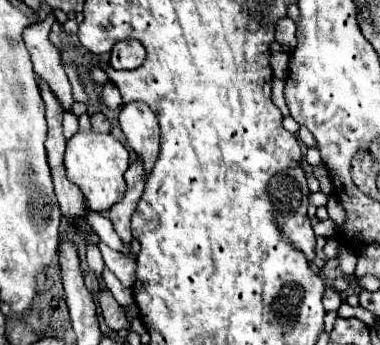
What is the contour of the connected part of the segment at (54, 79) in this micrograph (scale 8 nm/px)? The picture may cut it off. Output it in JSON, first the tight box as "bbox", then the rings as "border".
{"bbox":[23,20,73,110],"border":[[[41,20],[37,24],[27,26],[23,32],[23,42],[31,54],[33,70],[37,72],[37,76],[45,78],[45,82],[49,82],[49,86],[57,94],[57,98],[61,98],[61,106],[65,106],[65,110],[71,110],[71,104],[73,104],[71,84],[61,66],[59,52],[49,40],[51,24],[53,22],[49,22],[49,20]]]}

